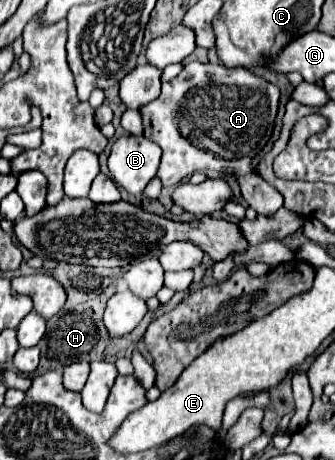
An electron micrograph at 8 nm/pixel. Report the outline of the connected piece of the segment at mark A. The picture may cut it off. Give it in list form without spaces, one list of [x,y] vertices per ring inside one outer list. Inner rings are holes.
[[[185,63],[183,71],[163,83],[161,95],[139,107],[143,135],[163,151],[157,177],[171,187],[195,171],[241,175],[241,195],[257,213],[273,215],[281,205],[281,193],[251,167],[257,149],[267,145],[279,109],[279,89],[247,69],[225,69],[219,63]]]

